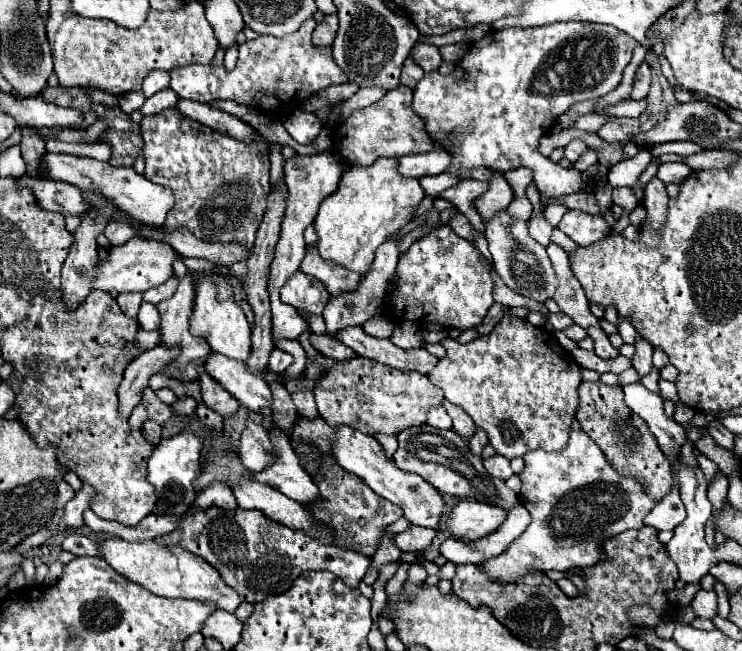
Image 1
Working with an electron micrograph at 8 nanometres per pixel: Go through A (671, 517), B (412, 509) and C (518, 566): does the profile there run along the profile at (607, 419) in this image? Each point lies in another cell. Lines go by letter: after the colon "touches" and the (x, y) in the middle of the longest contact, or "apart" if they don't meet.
A: touches (668, 493)
B: apart
C: touches (615, 469)

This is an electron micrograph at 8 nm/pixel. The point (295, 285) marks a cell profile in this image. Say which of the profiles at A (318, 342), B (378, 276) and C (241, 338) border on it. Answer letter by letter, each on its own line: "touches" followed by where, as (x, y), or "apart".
A: apart
B: touches (325, 306)
C: apart

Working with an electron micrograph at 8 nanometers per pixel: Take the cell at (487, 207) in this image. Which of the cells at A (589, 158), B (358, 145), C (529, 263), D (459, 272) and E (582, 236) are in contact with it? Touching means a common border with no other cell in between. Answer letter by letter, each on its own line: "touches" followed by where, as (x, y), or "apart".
A: apart
B: apart
C: touches (494, 215)
D: apart
E: apart

